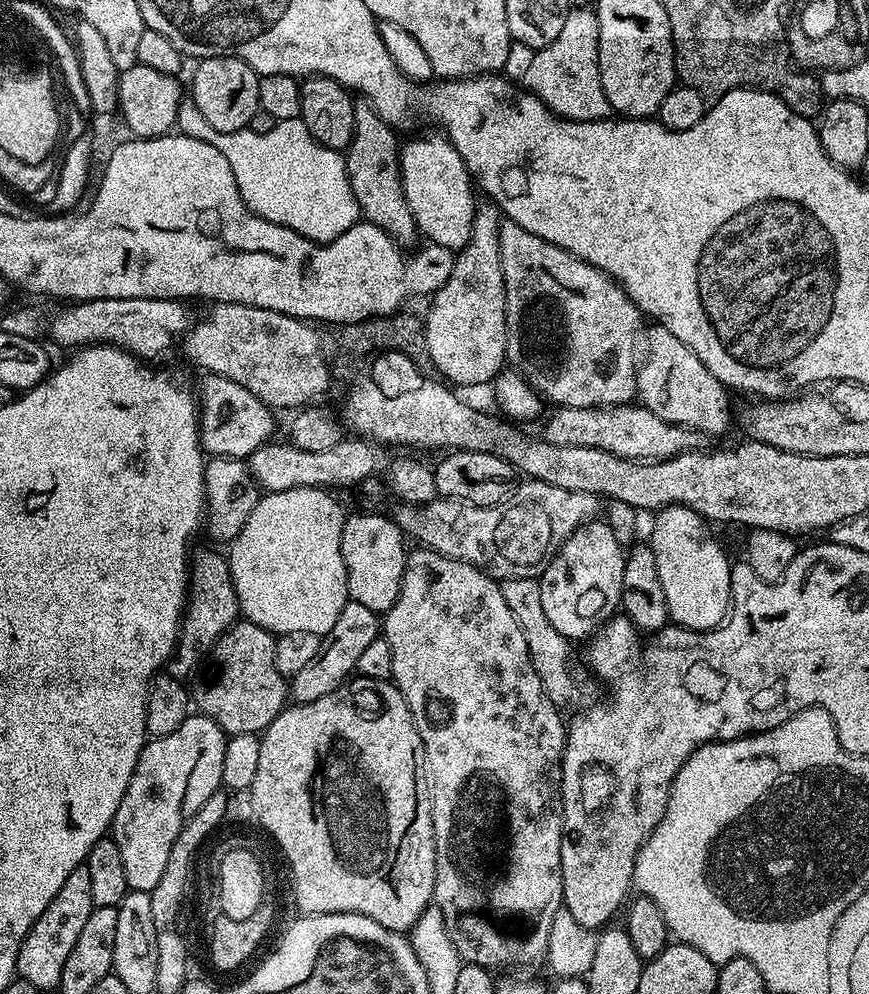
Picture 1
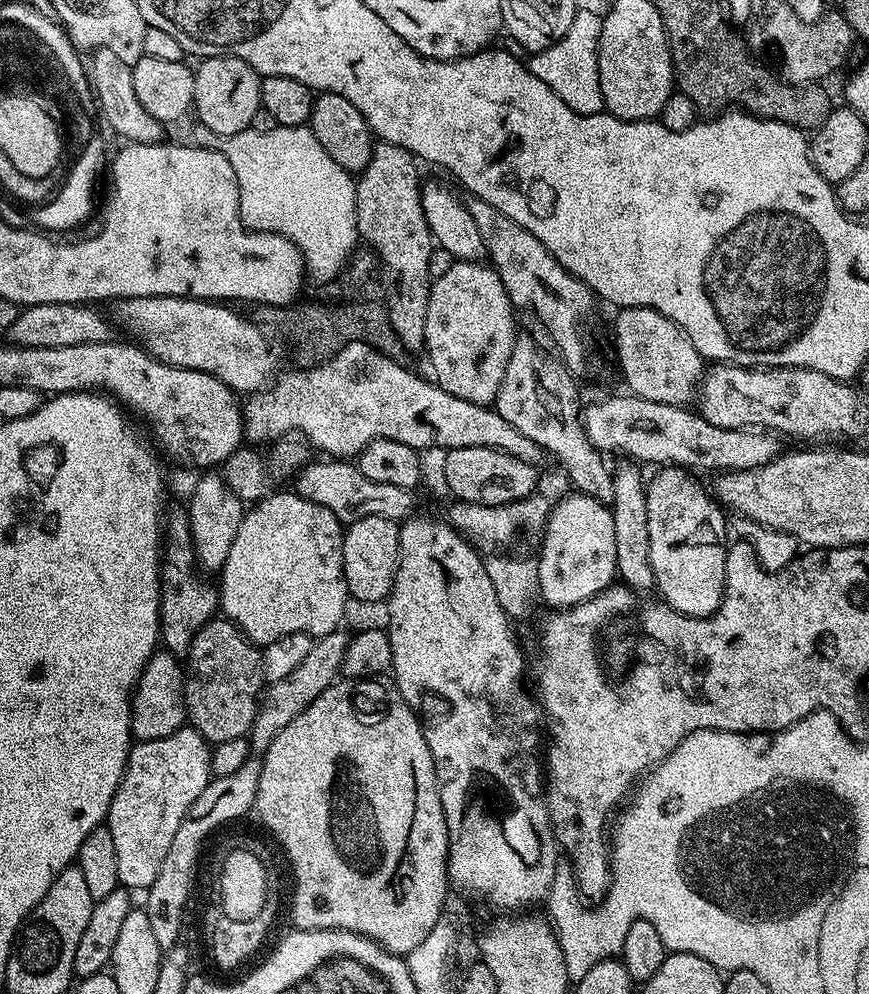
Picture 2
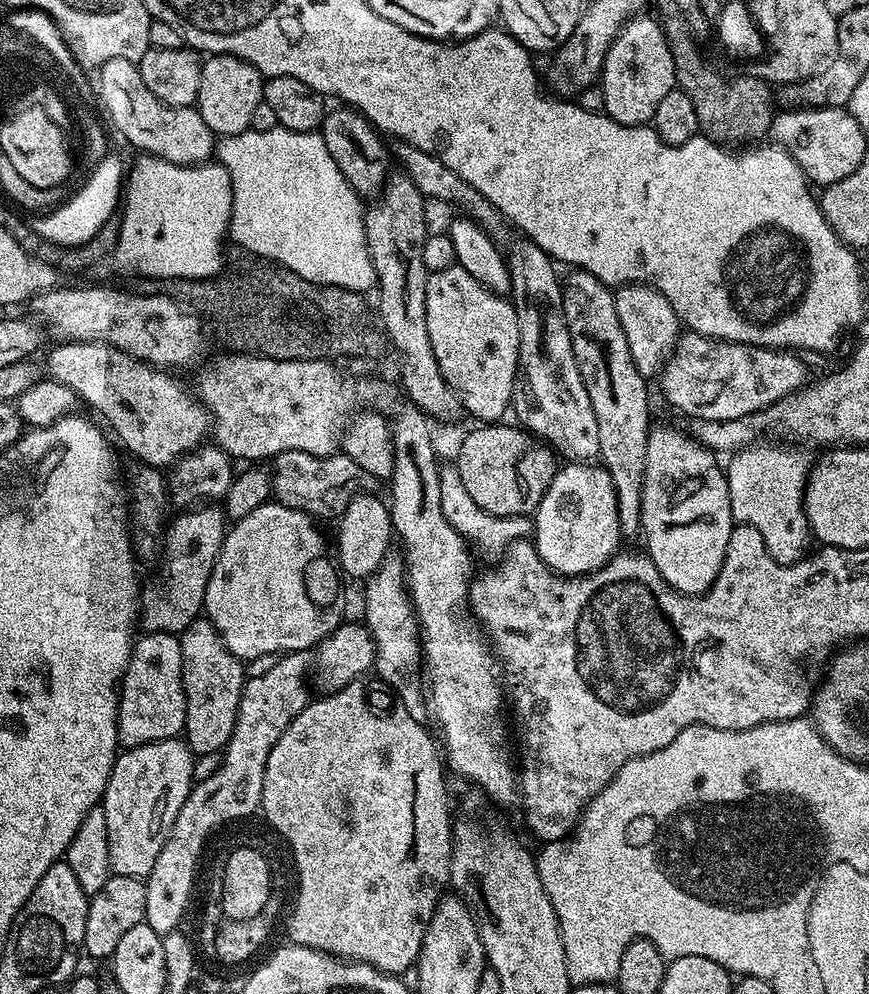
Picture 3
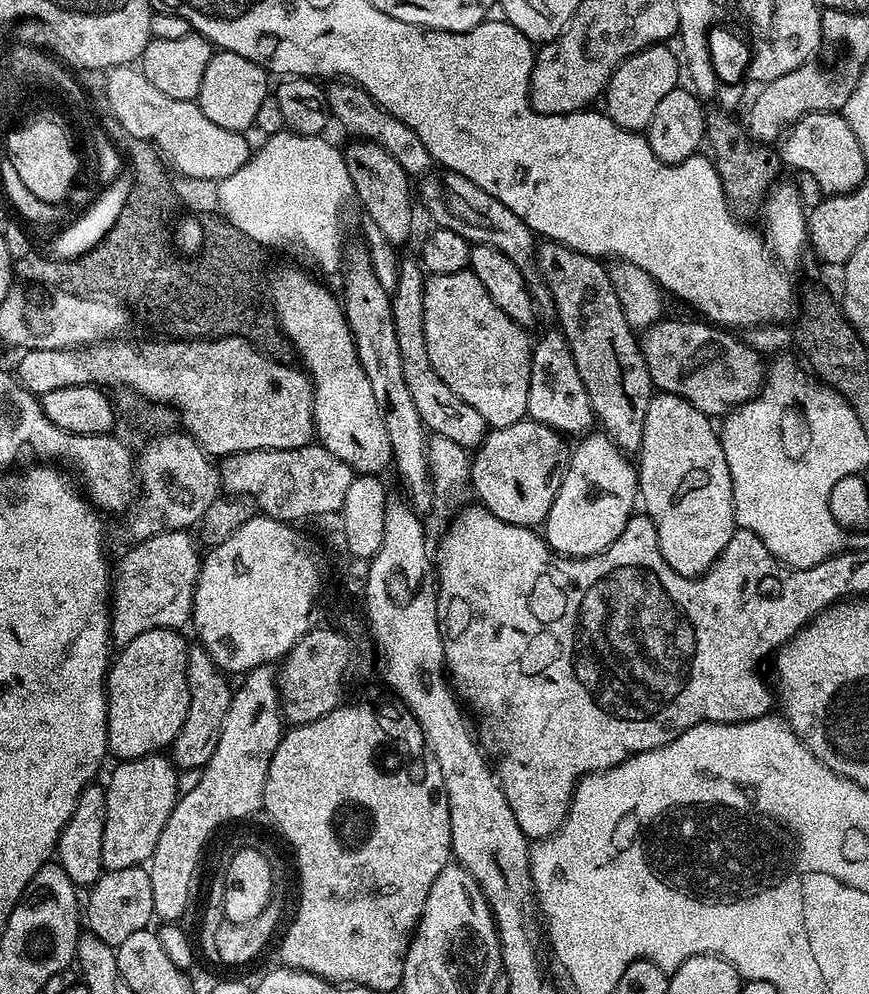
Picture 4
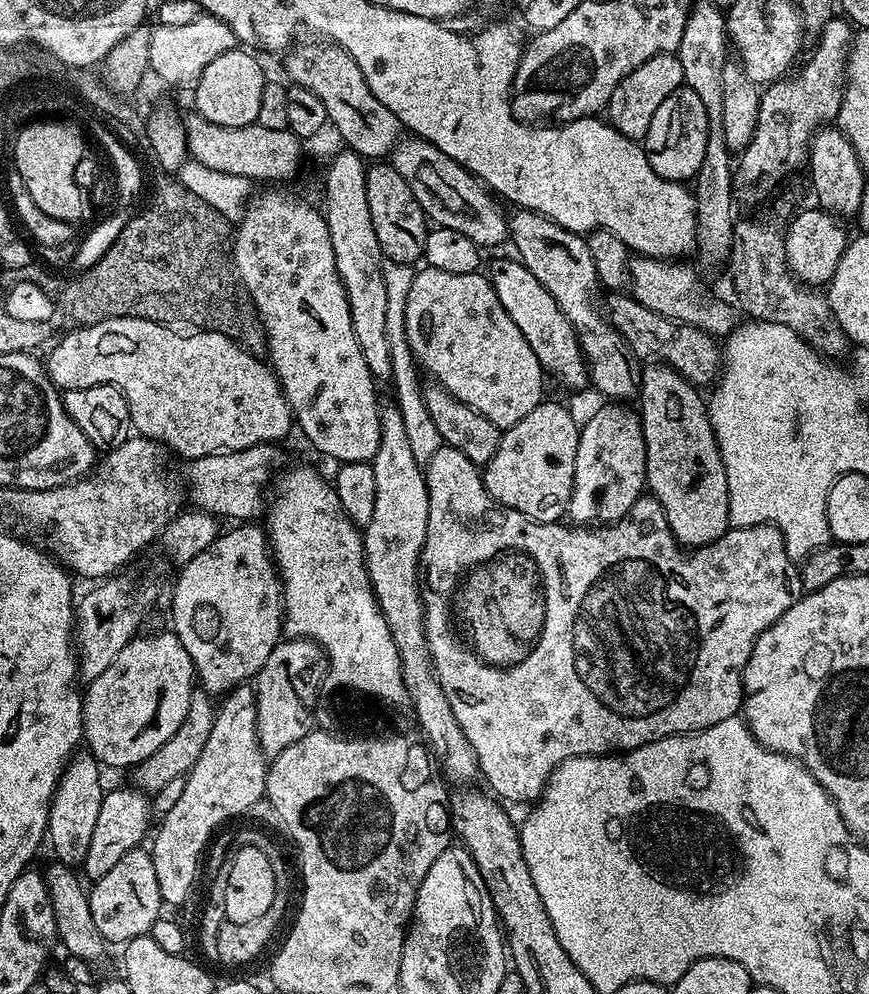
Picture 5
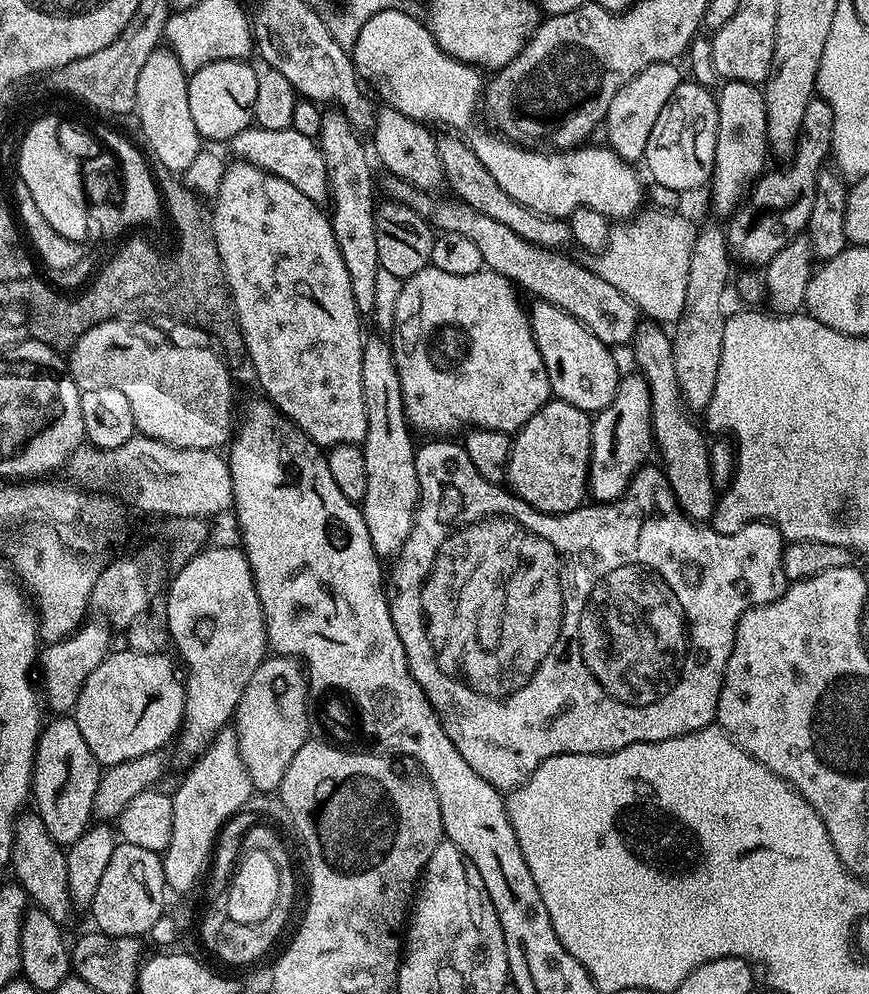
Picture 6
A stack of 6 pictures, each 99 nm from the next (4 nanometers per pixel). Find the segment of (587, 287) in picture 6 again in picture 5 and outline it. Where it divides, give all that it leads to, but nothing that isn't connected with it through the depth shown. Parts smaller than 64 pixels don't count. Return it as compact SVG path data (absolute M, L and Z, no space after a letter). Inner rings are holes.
M620 294L612 304L612 313L610 319L612 325L626 338L630 350L634 353L637 360L641 362L659 362L667 364L669 368L682 374L691 384L697 386L711 385L713 381L721 375L722 372L722 348L718 343L717 337L708 335L700 327L693 324L681 324L663 317L662 314L655 313L654 310L647 309L646 306L640 305L632 294Z

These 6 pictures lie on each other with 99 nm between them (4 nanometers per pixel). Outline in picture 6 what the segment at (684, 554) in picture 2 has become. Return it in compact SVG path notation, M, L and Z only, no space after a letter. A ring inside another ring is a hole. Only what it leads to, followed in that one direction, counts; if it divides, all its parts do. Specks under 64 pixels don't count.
M644 322L636 329L630 351L636 355L635 367L650 386L650 406L652 407L652 435L655 447L660 452L659 463L664 477L674 490L674 498L680 503L684 515L697 522L711 517L718 499L717 489L711 480L709 441L704 441L698 425L692 421L693 413L684 403L684 395L678 386L678 370L674 370L674 350L672 337L659 323Z

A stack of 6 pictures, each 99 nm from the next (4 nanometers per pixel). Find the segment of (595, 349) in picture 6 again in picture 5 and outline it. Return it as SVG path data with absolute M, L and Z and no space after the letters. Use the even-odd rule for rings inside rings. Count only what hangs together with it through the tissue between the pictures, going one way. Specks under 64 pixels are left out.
M519 258L512 260L496 260L486 269L489 282L494 286L494 294L498 294L498 302L502 302L502 310L510 314L514 326L522 330L522 338L530 342L530 350L538 358L545 373L549 377L557 376L568 388L588 388L588 361L584 359L584 352L576 337L576 327L569 322L566 314L554 302L550 290L526 270L526 266Z

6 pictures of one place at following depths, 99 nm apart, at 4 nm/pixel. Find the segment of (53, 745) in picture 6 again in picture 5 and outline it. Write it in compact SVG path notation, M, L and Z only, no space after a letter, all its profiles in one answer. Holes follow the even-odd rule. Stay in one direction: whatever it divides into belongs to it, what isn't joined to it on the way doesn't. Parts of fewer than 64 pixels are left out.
M84 750L77 751L60 775L52 796L46 836L50 844L52 840L52 852L56 855L53 857L73 870L83 865L90 851L90 838L94 835L94 825L98 823L98 810L102 810L106 785L100 781L100 772L102 768L95 756Z

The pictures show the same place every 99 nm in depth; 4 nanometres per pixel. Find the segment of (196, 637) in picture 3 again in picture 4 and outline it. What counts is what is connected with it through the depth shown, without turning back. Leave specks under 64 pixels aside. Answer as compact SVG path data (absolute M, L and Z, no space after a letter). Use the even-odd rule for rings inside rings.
M189 647L188 650L188 689L190 690L190 706L188 717L172 739L170 759L177 769L193 768L199 770L210 762L210 754L218 747L218 738L222 734L222 722L226 722L226 710L230 710L233 685L228 685L229 677L217 668L205 648Z

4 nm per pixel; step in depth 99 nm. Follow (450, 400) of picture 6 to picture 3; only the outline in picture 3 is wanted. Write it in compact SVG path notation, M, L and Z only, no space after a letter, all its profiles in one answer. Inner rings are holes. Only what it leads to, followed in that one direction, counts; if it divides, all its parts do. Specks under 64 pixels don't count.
M453 266L446 270L438 270L429 275L426 282L426 330L430 330L430 346L434 346L434 358L438 362L438 370L442 370L442 378L446 378L446 382L458 394L458 398L462 402L465 413L470 417L477 416L480 422L500 422L505 419L504 411L509 411L510 405L513 403L514 395L512 391L516 388L516 380L518 384L518 369L520 366L520 339L518 338L518 314L516 307L512 305L511 299L500 296L496 292L491 292L485 284L478 282L478 278L474 278L470 274L466 274L466 270L462 270L459 266Z

